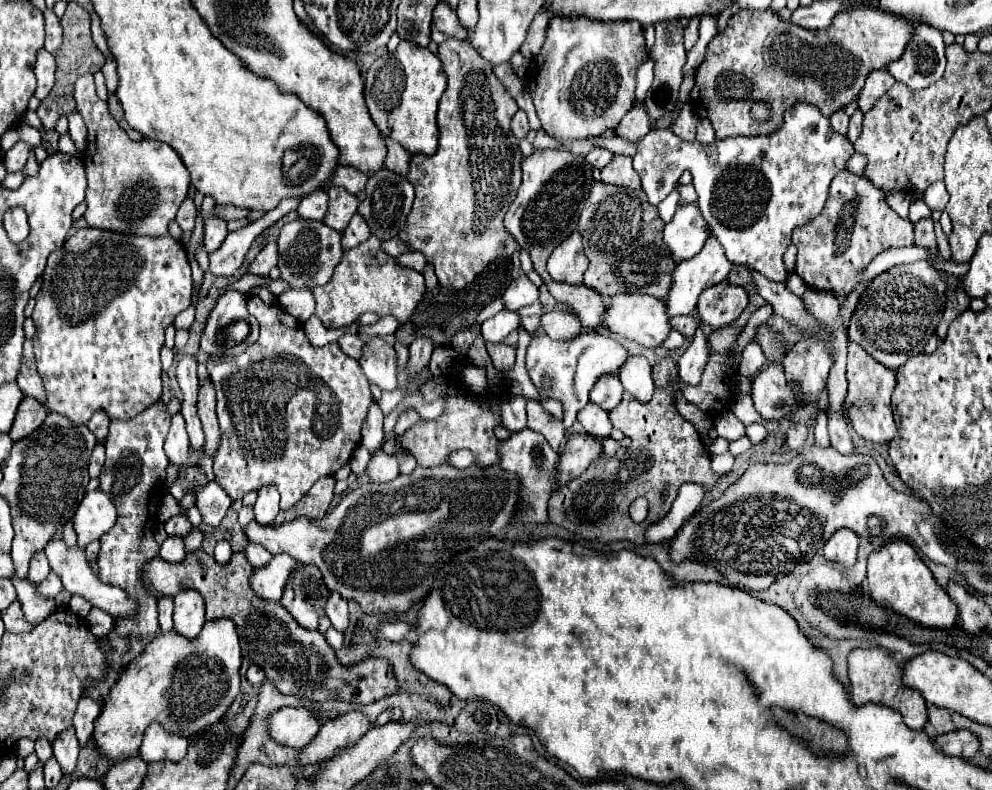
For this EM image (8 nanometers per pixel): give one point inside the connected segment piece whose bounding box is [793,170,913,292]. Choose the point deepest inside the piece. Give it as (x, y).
(856, 224)

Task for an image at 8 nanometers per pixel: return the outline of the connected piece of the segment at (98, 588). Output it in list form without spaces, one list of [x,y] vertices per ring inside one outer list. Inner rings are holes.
[[[51,540],[49,546],[45,546],[45,554],[49,560],[50,567],[61,576],[63,580],[63,587],[69,594],[79,594],[85,600],[89,600],[95,608],[105,610],[111,616],[121,616],[121,614],[131,614],[135,602],[131,598],[127,598],[127,594],[121,594],[119,588],[113,586],[105,586],[99,582],[99,578],[93,574],[91,566],[85,560],[85,550],[75,546],[75,548],[67,548],[63,544],[63,540]]]

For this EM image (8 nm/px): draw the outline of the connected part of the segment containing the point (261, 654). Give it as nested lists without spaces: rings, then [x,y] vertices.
[[[195,550],[177,564],[169,564],[163,558],[149,562],[145,566],[145,584],[163,596],[173,596],[185,588],[197,590],[205,598],[207,620],[233,620],[239,632],[243,656],[261,666],[265,676],[281,694],[311,702],[343,700],[355,704],[371,704],[389,694],[397,694],[399,682],[385,658],[367,658],[353,666],[341,666],[335,650],[327,644],[319,630],[301,628],[279,602],[265,602],[253,594],[247,584],[251,570],[253,566],[249,566],[249,562],[245,566],[243,552],[235,552],[231,560],[221,566],[205,550]]]

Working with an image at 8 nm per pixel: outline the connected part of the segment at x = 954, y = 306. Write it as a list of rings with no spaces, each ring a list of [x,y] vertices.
[[[945,274],[945,280],[947,280],[947,284],[949,284],[949,292],[947,292],[947,306],[945,306],[943,320],[941,320],[941,324],[937,326],[937,332],[935,332],[935,336],[937,336],[939,342],[943,342],[949,324],[951,324],[961,312],[965,312],[965,310],[969,308],[969,302],[971,302],[971,298],[969,298],[963,290],[953,290],[953,284],[955,284],[953,276]]]

